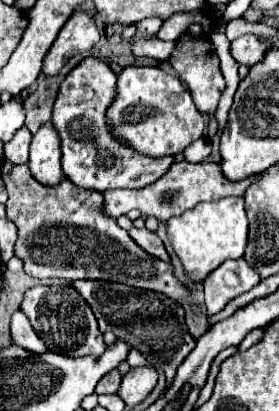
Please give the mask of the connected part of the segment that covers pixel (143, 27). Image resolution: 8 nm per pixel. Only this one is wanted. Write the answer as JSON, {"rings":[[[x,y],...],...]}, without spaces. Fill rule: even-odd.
{"rings":[[[153,17],[142,20],[136,26],[143,37],[152,37],[158,33],[162,24],[163,20],[161,18]]]}

